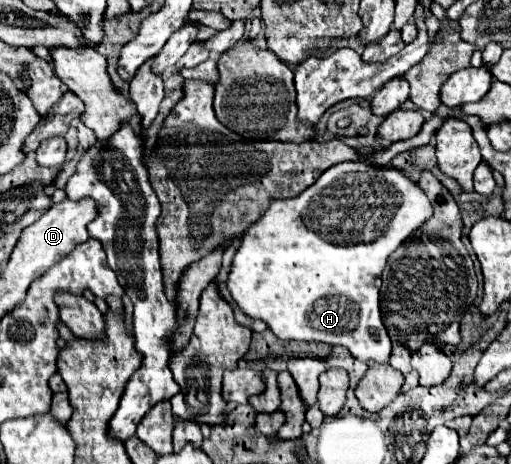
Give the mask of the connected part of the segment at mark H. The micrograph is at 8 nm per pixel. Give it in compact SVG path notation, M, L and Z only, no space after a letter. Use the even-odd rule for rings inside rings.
M337 163L331 169L327 169L309 189L305 189L303 193L299 193L297 197L291 199L275 199L271 201L271 205L267 207L267 211L263 213L263 217L259 217L259 221L255 221L255 225L247 227L245 233L241 235L241 245L233 257L231 263L231 271L227 277L227 289L231 293L231 297L235 299L235 303L239 305L239 309L251 317L251 319L261 319L267 323L267 327L283 341L319 341L319 343L329 343L329 345L343 345L351 351L351 355L359 361L365 363L389 363L389 355L391 355L391 341L387 335L387 329L383 327L381 321L381 311L379 311L379 289L381 289L381 273L385 269L387 257L417 229L421 227L431 215L431 203L427 199L427 195L419 189L417 183L409 181L407 177L403 177L401 171L397 169L383 169L383 167L375 167L375 165L367 165L367 163Z

